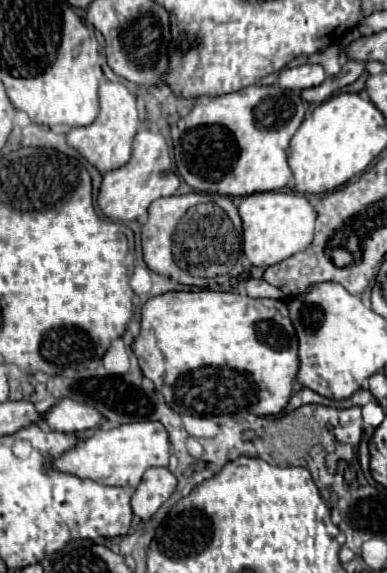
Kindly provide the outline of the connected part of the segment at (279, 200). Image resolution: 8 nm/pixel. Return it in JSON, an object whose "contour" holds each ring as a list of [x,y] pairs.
{"contour":[[[293,191],[253,193],[239,205],[243,219],[243,253],[257,267],[271,267],[287,257],[305,251],[313,241],[313,225],[317,213],[305,195]]]}

